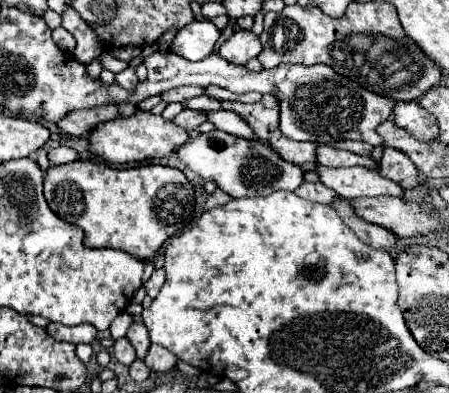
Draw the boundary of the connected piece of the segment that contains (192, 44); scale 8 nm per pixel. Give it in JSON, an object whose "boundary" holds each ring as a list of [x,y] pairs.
{"boundary":[[[195,20],[177,32],[169,50],[187,60],[201,60],[213,52],[219,36],[221,30],[211,20]]]}

